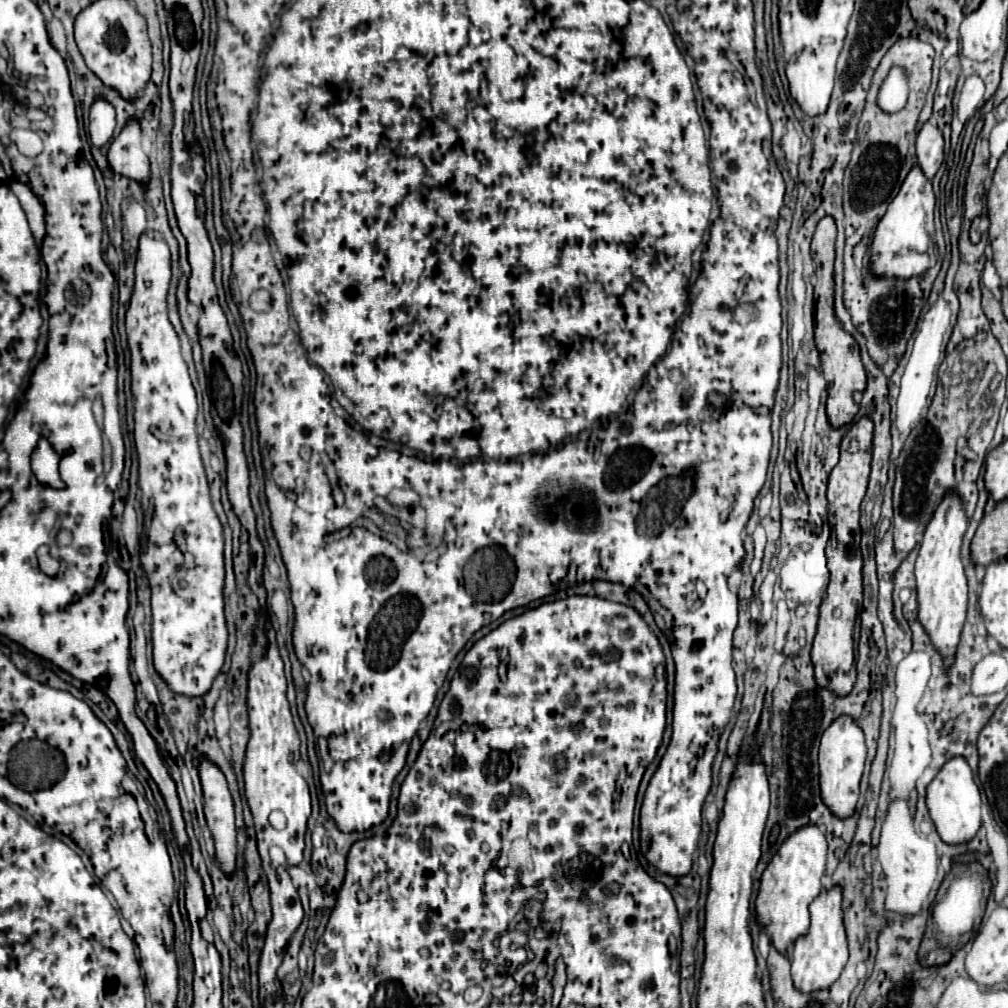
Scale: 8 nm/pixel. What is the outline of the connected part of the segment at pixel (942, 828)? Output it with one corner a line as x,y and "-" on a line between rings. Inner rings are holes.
962,757
950,759
928,785
926,805
940,839
948,845
968,843
980,829
980,791
972,779
972,771

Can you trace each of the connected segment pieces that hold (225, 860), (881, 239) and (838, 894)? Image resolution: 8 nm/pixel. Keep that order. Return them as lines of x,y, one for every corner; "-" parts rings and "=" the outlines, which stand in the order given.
200,759
200,783
202,783
202,793
204,793
204,815
206,815
206,823
208,829
214,837
214,847
216,847
216,861
222,869
222,873
226,873
228,877
234,873
236,869
236,825
234,825
234,801
226,783
224,773
208,761
=
916,165
904,179
898,195
888,205
884,219
880,219
874,231
870,247
870,267
876,277
888,275
896,279
910,279
922,275
928,267
936,265
936,251
932,241
934,201
936,197
932,191
932,183
924,177
920,167
=
832,887
824,889
810,903
810,931
808,935
800,937
792,947
790,965
794,987
804,993
830,987
840,977
846,961
848,961
848,945
846,945
846,931
842,925
842,889

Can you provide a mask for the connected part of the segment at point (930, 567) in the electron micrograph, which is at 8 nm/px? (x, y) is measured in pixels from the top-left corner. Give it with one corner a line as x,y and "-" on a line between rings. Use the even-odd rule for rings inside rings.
948,493
926,527
924,541
916,559
918,621
928,631
928,637
932,639
932,645
940,653
946,669
956,659
956,647
960,643
960,633
966,619
968,585
966,585
964,567
960,563
960,545
966,527
968,521
964,515
962,499
956,493

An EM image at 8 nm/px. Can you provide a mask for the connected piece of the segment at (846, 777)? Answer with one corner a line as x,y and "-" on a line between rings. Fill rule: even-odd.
838,717
822,735
820,743
820,795
824,805
838,819
848,819
854,815
858,801
858,785
864,771
866,761
866,745
862,729
850,717

